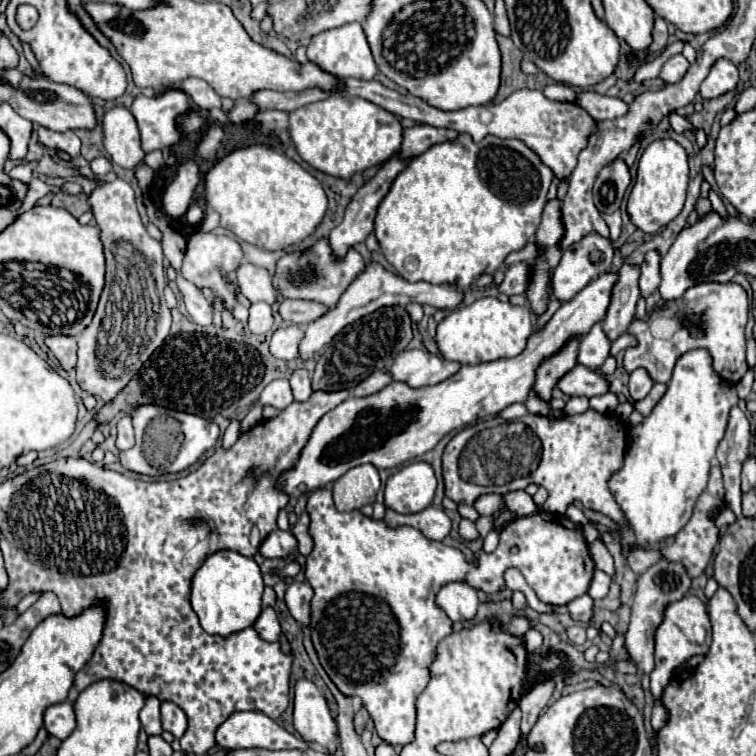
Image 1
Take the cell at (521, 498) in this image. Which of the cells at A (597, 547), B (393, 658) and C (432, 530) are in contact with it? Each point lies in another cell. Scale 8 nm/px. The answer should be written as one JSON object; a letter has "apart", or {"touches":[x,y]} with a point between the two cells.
{"A":"apart","B":{"touches":[527,515]},"C":"apart"}

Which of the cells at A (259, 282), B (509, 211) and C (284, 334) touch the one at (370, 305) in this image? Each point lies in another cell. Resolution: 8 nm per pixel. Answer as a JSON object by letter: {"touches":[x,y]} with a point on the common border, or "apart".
{"A":"apart","B":{"touches":[429,282]},"C":{"touches":[299,342]}}

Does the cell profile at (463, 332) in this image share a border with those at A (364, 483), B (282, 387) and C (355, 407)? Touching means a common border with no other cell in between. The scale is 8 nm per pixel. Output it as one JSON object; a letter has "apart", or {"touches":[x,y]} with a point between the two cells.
{"A":"apart","B":"apart","C":{"touches":[501,357]}}

